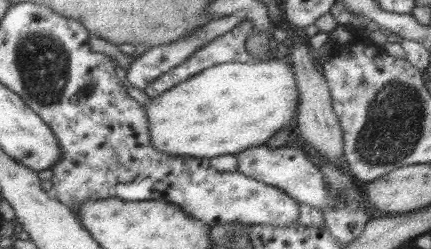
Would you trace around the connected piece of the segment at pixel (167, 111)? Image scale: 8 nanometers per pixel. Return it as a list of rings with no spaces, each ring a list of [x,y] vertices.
[[[273,54],[268,61],[228,62],[205,68],[197,75],[149,98],[143,107],[152,148],[172,156],[214,158],[222,154],[236,155],[245,148],[264,145],[266,140],[286,123],[293,124],[297,113],[297,90],[287,56]]]

